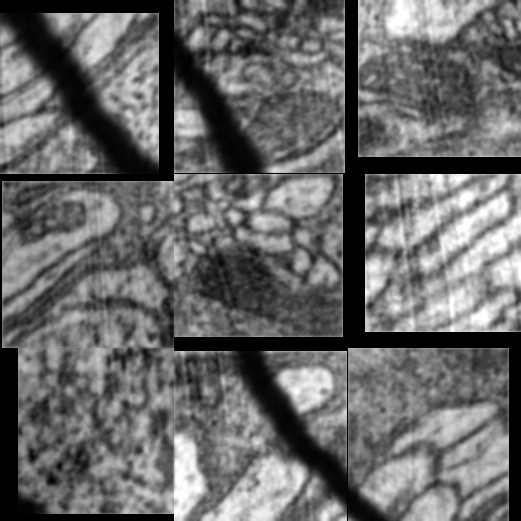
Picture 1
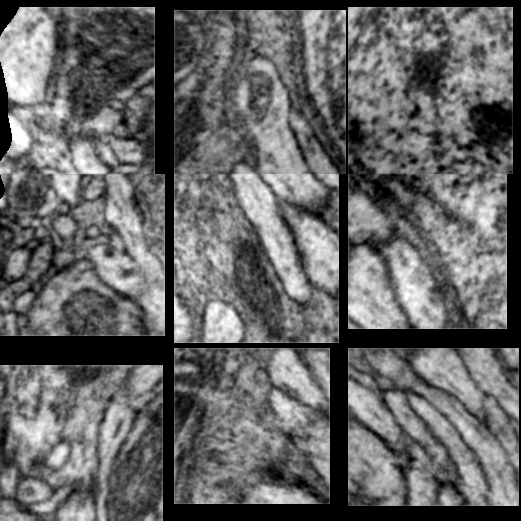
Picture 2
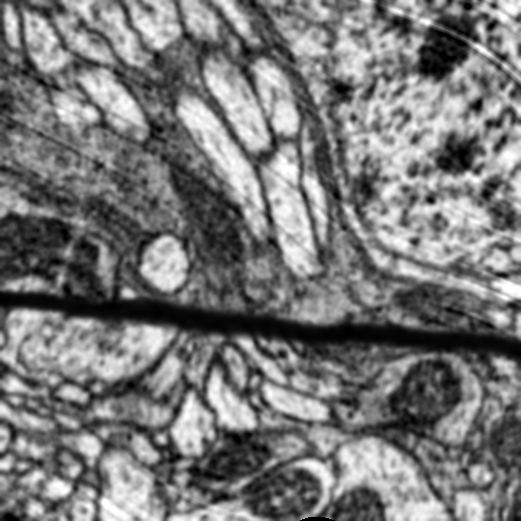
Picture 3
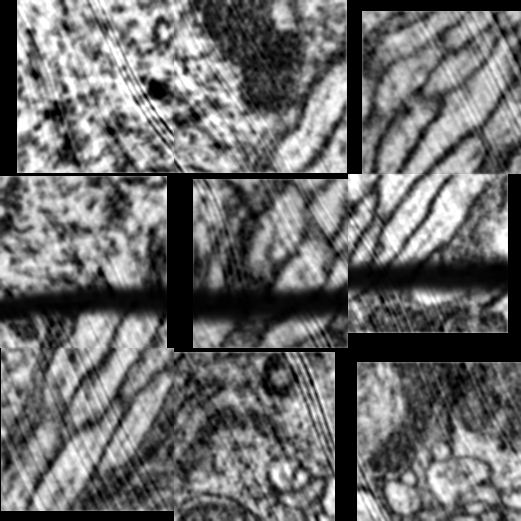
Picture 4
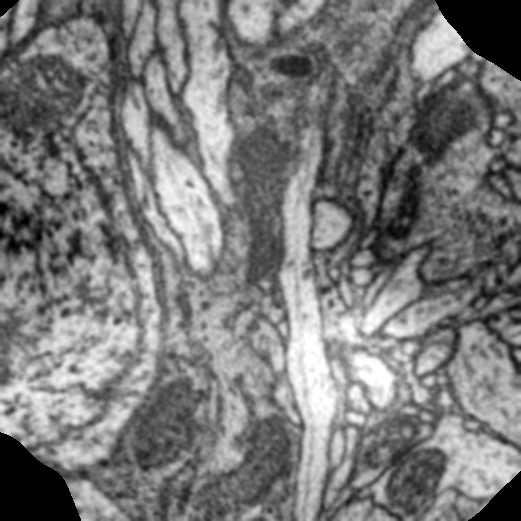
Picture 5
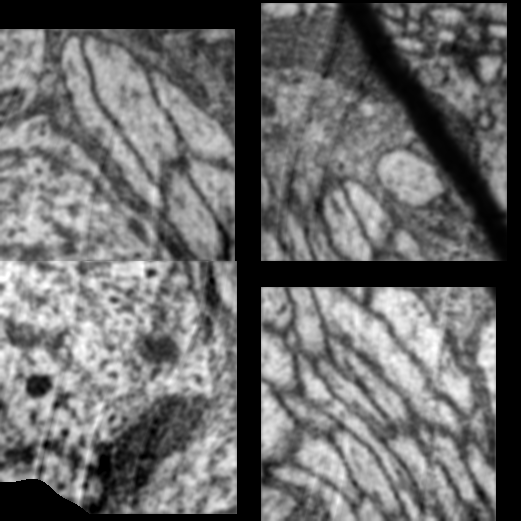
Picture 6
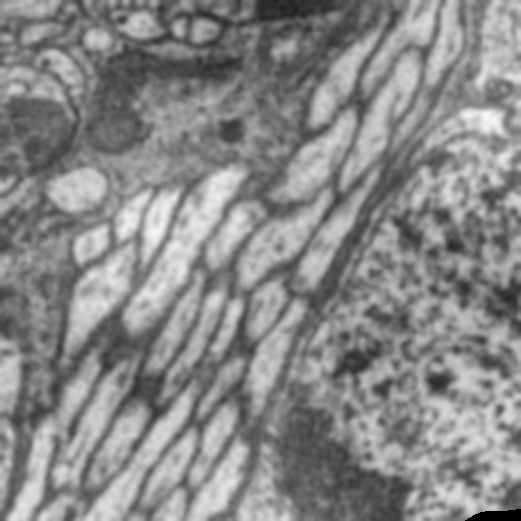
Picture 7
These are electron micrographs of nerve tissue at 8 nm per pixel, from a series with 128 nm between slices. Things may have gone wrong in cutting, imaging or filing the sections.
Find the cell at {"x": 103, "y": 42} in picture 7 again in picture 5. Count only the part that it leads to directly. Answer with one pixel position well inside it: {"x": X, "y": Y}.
{"x": 422, "y": 395}

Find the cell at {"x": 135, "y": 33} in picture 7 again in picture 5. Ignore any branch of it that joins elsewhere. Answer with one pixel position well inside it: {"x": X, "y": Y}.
{"x": 356, "y": 398}

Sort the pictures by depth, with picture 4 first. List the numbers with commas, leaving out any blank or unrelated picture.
4, 7, 6, 1, 2, 3, 5

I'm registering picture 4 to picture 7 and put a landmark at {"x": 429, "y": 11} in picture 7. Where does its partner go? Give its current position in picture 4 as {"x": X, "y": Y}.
{"x": 87, "y": 419}

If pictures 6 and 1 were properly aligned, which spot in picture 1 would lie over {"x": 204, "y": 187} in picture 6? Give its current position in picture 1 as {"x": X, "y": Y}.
{"x": 463, "y": 453}

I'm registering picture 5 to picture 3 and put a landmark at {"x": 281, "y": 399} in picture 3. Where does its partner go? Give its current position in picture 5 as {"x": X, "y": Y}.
{"x": 355, "y": 437}

